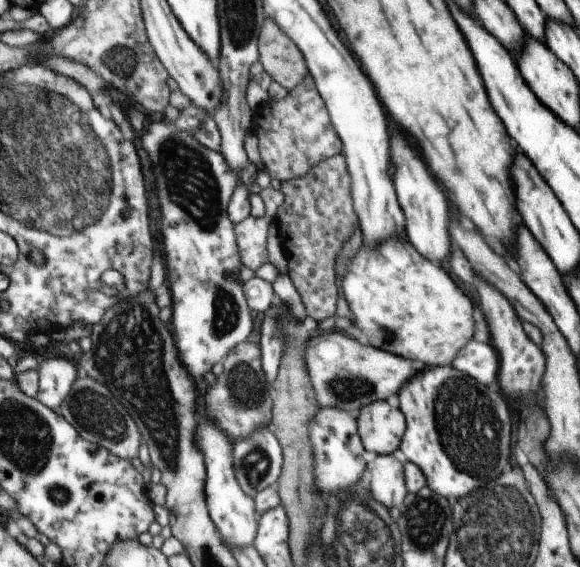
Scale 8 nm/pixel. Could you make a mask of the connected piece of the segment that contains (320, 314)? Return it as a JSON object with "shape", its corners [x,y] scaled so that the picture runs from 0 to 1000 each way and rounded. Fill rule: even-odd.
{"shape":[[[588,270],[538,293],[516,314],[483,319],[488,356],[478,365],[472,384],[483,434],[497,466],[498,490],[517,522],[528,556],[547,570],[578,550],[578,451],[595,423],[602,423],[602,416],[616,406],[617,377],[609,367],[605,328],[597,279]]]}

